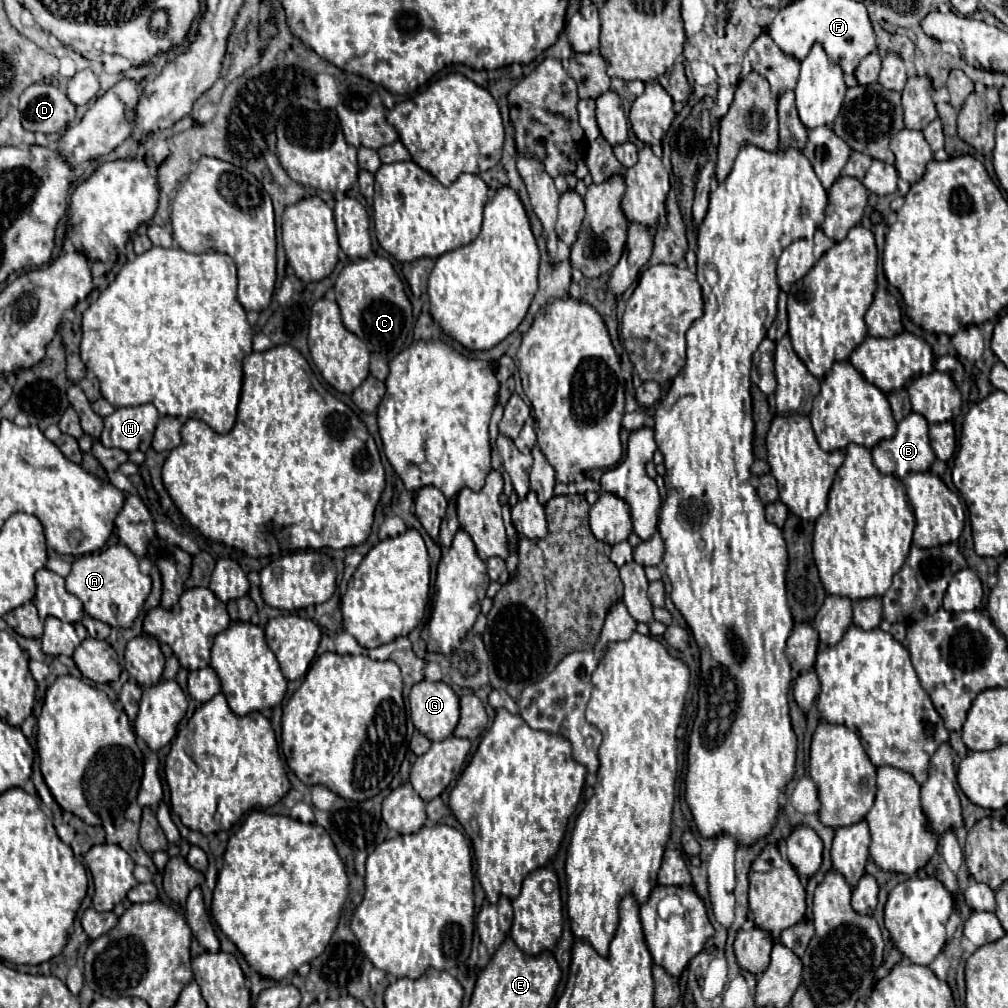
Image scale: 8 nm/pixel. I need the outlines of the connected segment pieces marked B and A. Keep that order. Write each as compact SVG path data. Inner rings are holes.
M910 412L908 416L904 416L898 422L896 434L888 440L880 440L872 448L872 458L874 458L874 462L876 462L876 466L880 468L882 474L892 474L896 478L904 478L908 472L926 472L926 470L930 470L930 466L936 460L936 454L930 448L926 418L922 414L916 414L916 412Z
M116 544L102 552L86 554L74 560L70 574L66 576L66 590L82 602L84 612L112 628L132 626L144 600L150 594L150 586L150 576L140 572L138 558L124 544Z

